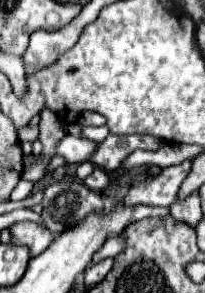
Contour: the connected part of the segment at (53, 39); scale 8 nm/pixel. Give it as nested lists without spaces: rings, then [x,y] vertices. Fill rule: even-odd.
[[[81,16],[73,18],[73,22],[69,22],[69,26],[49,32],[49,30],[35,30],[31,34],[29,46],[23,54],[23,64],[25,64],[25,72],[33,74],[49,64],[53,64],[63,52],[67,52],[79,38],[79,34],[83,32],[83,28],[89,22],[85,22]]]

